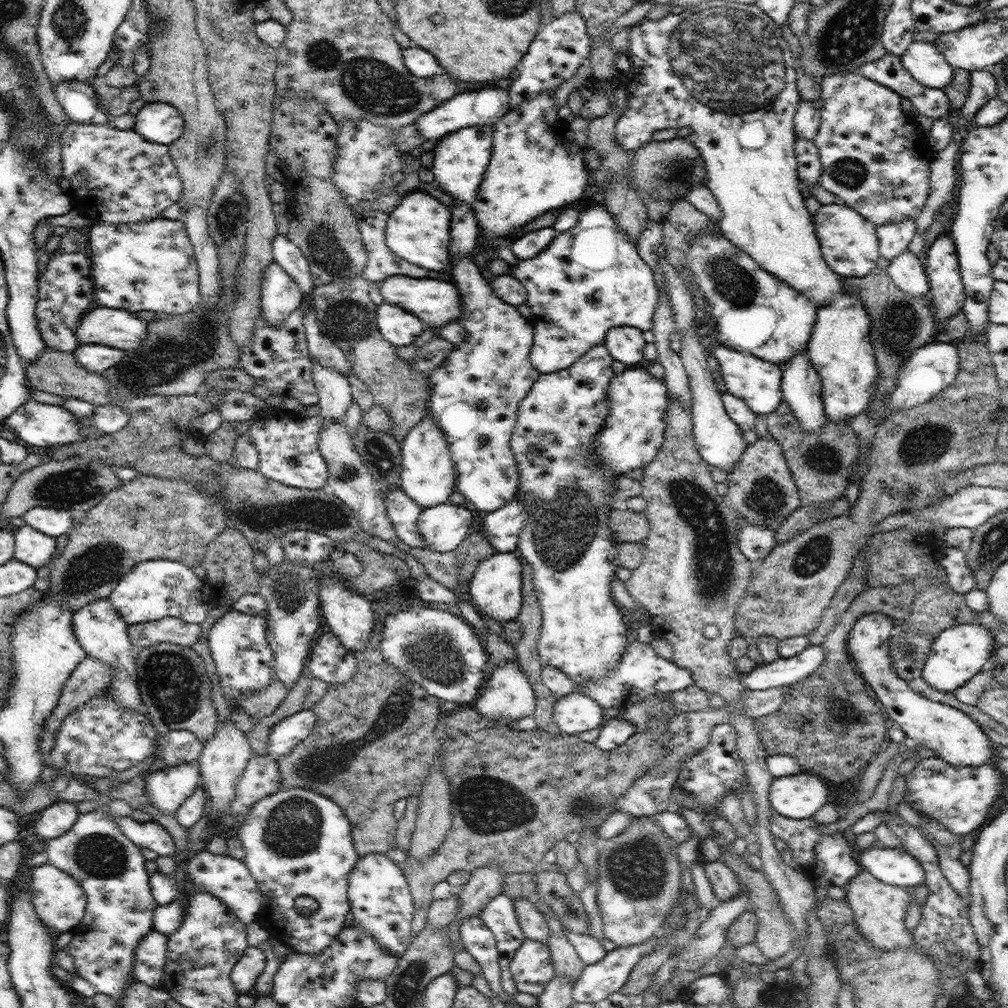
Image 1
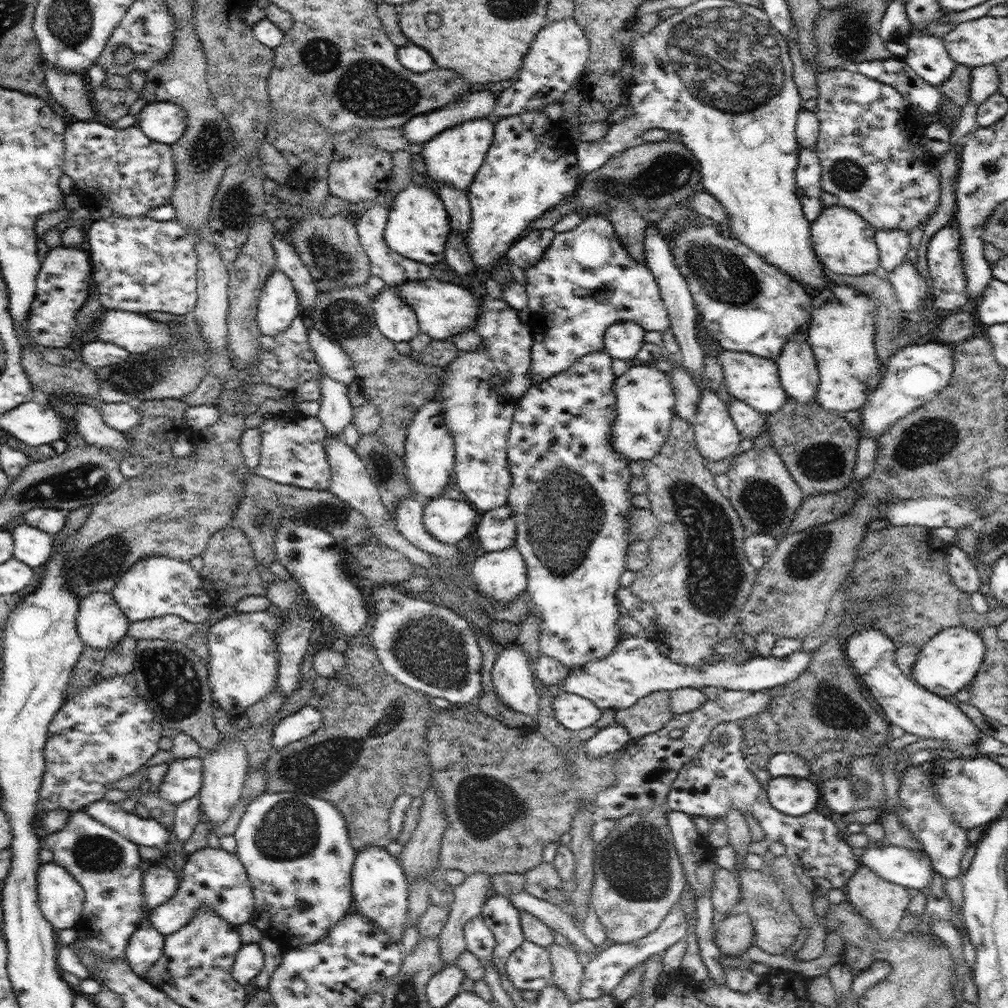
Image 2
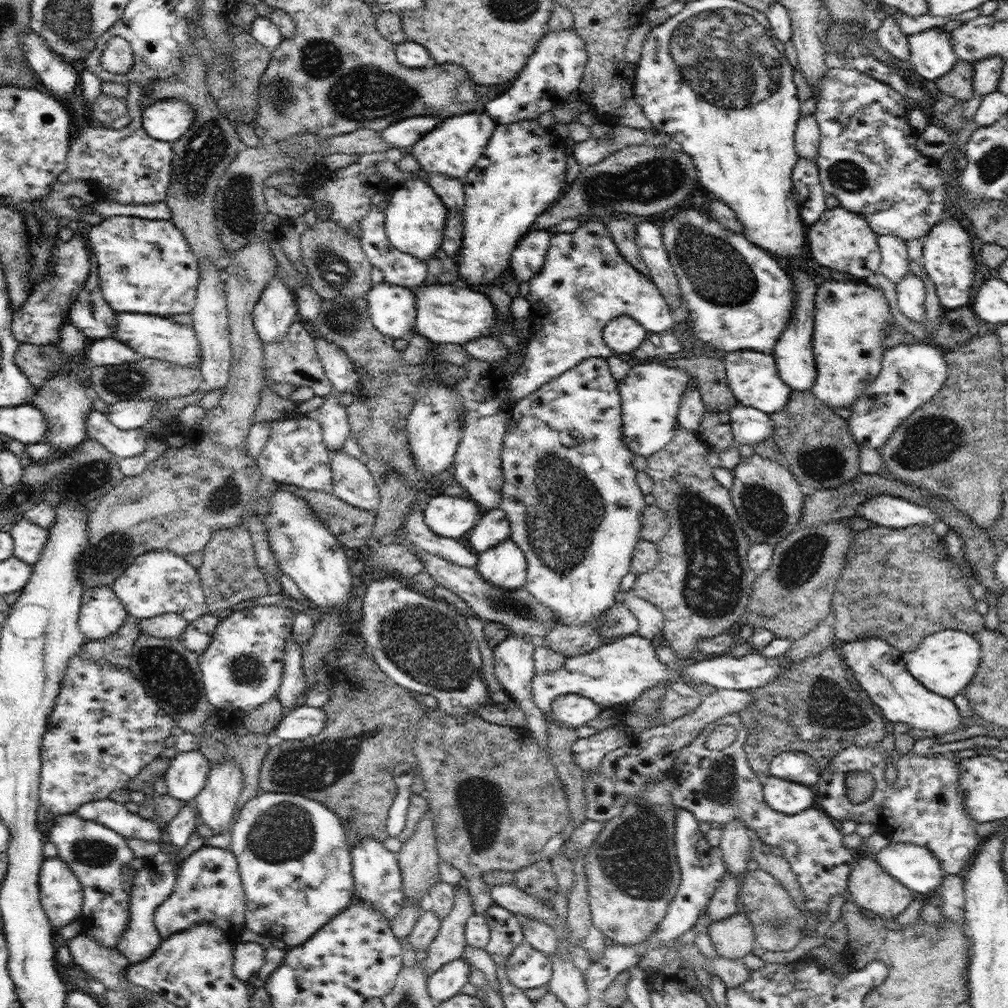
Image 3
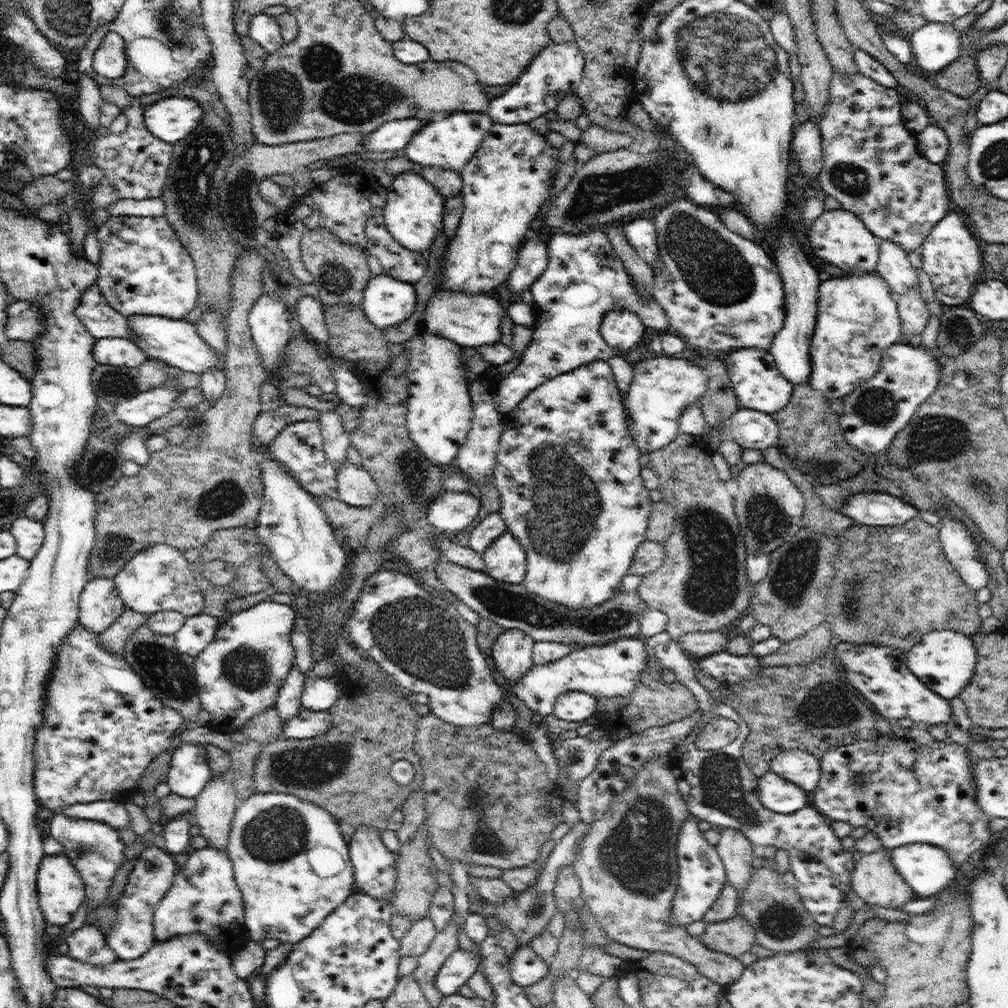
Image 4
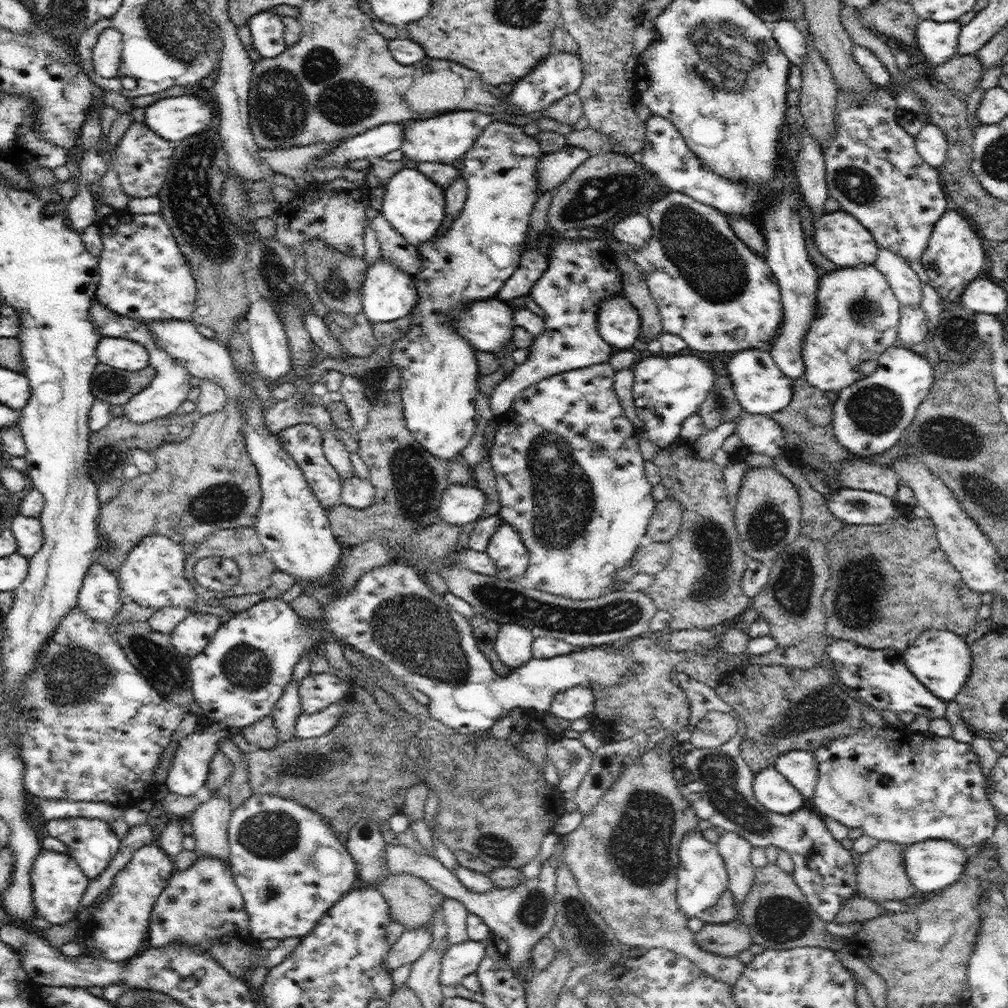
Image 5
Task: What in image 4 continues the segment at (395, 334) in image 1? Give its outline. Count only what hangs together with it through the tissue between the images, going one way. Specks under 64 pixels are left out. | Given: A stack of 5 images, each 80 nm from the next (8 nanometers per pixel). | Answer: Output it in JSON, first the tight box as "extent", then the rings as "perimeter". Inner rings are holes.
{"extent":[362,270,414,329],"perimeter":[[[385,270],[373,275],[363,290],[362,310],[379,329],[392,328],[414,314],[414,284],[390,276]]]}

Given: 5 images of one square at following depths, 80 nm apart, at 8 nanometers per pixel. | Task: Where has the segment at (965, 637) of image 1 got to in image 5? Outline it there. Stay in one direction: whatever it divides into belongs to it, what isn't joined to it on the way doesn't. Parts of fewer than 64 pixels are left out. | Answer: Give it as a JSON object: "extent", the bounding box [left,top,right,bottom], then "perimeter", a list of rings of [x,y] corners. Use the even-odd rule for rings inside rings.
{"extent":[902,629,972,703],"perimeter":[[[934,629],[924,631],[916,639],[914,645],[908,647],[902,654],[906,668],[934,696],[948,703],[955,700],[957,694],[968,680],[972,669],[972,652],[970,652],[969,645],[965,642],[965,637],[948,630]]]}

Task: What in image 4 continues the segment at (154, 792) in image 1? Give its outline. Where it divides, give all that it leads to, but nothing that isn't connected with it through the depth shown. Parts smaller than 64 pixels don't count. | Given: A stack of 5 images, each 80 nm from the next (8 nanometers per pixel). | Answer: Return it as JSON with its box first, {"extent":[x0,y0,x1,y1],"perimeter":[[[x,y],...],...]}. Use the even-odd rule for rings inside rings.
{"extent":[166,741,213,797],"perimeter":[[[182,741],[172,754],[166,783],[172,793],[197,797],[213,776],[205,751],[206,744]]]}

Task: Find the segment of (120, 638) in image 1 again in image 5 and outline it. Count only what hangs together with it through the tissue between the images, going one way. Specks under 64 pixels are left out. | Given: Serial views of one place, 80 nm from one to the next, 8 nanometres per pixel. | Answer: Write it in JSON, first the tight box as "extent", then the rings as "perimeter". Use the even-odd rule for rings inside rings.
{"extent":[78,560,124,624],"perimeter":[[[96,560],[82,582],[78,607],[94,622],[110,624],[123,608],[124,595],[116,572]]]}

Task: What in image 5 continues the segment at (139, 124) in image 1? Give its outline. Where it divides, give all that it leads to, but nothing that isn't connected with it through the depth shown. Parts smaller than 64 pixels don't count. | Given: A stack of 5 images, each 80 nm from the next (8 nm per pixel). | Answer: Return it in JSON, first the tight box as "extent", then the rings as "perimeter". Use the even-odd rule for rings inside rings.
{"extent":[145,96,218,144],"perimeter":[[[174,96],[174,98],[164,98],[164,100],[158,100],[145,108],[146,121],[145,124],[152,131],[156,132],[160,137],[166,141],[170,141],[174,144],[194,136],[194,134],[200,134],[202,130],[210,128],[211,122],[218,118],[216,112],[216,104],[214,100],[208,102],[206,98],[196,98],[196,96]]]}

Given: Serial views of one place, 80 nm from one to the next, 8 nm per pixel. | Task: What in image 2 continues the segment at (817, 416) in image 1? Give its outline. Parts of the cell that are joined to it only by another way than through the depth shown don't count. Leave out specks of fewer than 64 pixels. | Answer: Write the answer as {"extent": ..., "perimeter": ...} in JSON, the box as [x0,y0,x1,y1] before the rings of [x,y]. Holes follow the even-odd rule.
{"extent":[775,328,820,406],"perimeter":[[[808,328],[797,332],[786,341],[782,354],[775,358],[782,388],[788,397],[791,396],[795,402],[802,406],[811,406],[817,402],[816,391],[820,385],[819,370],[807,338]]]}

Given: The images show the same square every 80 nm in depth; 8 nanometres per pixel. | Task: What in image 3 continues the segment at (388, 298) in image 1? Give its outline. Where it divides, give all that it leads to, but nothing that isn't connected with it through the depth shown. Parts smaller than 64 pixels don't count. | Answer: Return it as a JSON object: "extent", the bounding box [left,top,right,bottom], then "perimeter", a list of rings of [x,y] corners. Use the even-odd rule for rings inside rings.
{"extent":[412,282,496,343],"perimeter":[[[454,282],[450,284],[430,284],[412,288],[416,303],[415,331],[427,339],[438,343],[458,343],[491,336],[491,326],[496,309],[486,291],[470,288]]]}

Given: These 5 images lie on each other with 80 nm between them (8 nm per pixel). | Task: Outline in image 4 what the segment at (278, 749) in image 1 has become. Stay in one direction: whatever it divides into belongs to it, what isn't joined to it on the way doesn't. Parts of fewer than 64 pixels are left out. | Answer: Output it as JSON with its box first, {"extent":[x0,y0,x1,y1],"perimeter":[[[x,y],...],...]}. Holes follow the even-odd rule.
{"extent":[282,707,332,740],"perimeter":[[[300,707],[296,717],[284,724],[282,736],[287,740],[320,737],[332,726],[332,715],[329,710],[315,711]]]}

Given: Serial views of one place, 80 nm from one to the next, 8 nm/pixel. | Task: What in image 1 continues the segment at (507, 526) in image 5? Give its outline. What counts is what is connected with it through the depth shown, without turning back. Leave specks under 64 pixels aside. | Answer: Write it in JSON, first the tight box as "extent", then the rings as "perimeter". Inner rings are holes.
{"extent":[467,550,522,624],"perimeter":[[[516,550],[497,552],[494,556],[479,562],[469,582],[467,596],[473,600],[480,613],[486,613],[488,618],[496,619],[502,624],[517,619],[522,609],[522,567]]]}

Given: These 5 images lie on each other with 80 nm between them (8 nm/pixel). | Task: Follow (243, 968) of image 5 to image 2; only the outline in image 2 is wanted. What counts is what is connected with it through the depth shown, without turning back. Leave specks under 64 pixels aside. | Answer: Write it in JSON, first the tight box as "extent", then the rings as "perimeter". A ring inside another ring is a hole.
{"extent":[149,847,255,936],"perimeter":[[[205,847],[187,858],[184,865],[184,876],[179,879],[176,894],[164,904],[154,907],[149,914],[153,927],[168,936],[180,930],[197,913],[200,907],[208,907],[235,924],[237,927],[251,922],[251,914],[255,910],[255,896],[247,872],[236,853],[230,853],[222,847]]]}

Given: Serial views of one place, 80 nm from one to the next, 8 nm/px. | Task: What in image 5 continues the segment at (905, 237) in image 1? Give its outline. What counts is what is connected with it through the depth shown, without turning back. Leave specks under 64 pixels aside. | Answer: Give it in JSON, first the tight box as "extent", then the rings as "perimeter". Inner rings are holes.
{"extent":[874,249,922,306],"perimeter":[[[880,249],[874,265],[886,277],[901,305],[920,306],[922,283],[911,263],[899,254]]]}

